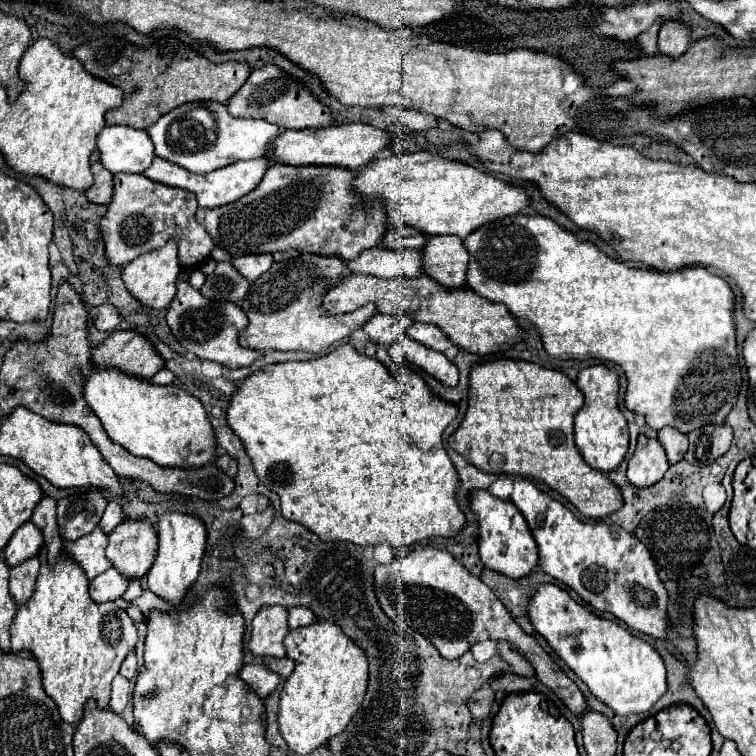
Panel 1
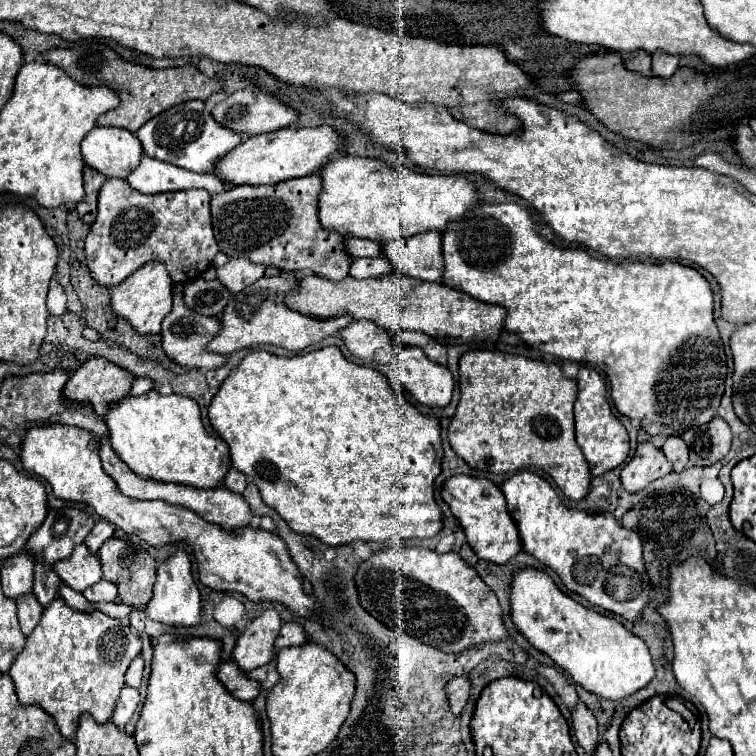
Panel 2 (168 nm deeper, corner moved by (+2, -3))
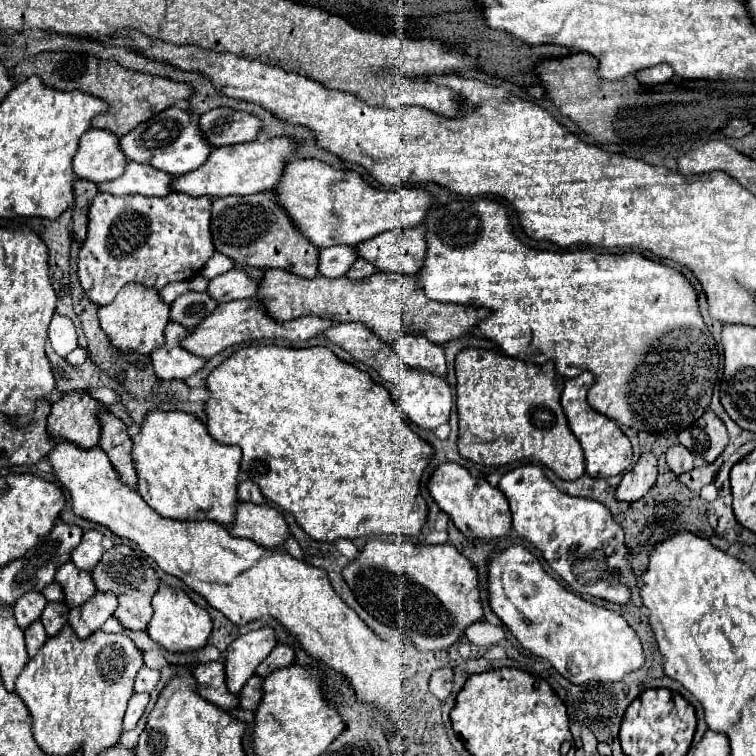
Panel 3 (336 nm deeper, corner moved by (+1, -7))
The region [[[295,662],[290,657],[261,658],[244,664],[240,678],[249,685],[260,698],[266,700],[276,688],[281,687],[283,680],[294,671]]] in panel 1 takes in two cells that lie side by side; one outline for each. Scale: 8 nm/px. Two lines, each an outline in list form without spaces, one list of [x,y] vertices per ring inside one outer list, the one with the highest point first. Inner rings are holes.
[[[290,657],[283,658],[261,658],[259,660],[263,665],[267,665],[271,671],[274,671],[282,680],[290,677],[294,671],[295,662]]]
[[[259,660],[244,664],[243,670],[240,671],[240,678],[263,700],[266,700],[283,683],[278,674]]]

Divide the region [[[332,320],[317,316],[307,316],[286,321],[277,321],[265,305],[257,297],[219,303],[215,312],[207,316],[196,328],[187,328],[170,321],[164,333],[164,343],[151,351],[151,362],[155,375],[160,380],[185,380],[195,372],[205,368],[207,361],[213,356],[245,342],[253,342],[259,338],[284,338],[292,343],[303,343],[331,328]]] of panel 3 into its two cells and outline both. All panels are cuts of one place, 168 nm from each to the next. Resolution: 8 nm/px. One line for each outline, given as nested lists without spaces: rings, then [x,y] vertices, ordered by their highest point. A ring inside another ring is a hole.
[[[257,297],[235,300],[226,303],[219,303],[215,312],[207,316],[202,324],[192,328],[191,336],[183,340],[183,349],[187,349],[195,356],[203,357],[209,361],[210,358],[245,342],[253,342],[259,338],[284,338],[292,343],[303,343],[331,328],[332,320],[323,319],[317,316],[307,316],[286,321],[277,321],[269,312],[266,312],[265,305]]]
[[[170,321],[164,333],[164,343],[151,351],[155,375],[160,380],[185,380],[205,368],[207,360],[183,349],[182,342],[191,336],[192,329]]]

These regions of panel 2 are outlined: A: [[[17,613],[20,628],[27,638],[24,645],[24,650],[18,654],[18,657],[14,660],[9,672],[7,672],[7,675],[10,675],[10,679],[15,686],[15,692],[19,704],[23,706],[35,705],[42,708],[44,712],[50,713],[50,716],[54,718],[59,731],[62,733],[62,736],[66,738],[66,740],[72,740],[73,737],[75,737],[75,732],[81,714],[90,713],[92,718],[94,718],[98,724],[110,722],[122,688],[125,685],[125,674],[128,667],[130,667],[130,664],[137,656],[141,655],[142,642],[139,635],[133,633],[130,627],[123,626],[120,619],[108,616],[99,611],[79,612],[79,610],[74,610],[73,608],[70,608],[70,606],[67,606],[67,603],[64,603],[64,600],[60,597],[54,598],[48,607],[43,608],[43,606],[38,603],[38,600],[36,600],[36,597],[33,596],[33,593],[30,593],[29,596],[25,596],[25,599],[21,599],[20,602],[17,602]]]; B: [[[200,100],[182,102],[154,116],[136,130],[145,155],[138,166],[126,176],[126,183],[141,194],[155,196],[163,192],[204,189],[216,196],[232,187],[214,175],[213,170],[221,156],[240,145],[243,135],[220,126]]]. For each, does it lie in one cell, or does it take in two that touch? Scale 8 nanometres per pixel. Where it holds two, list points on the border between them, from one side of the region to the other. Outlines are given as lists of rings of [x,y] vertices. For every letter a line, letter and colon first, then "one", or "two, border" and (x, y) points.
A: two, border (43, 608), (36, 626), (27, 637)
B: two, border (144, 155), (149, 155), (163, 162), (173, 163), (189, 171), (212, 173)

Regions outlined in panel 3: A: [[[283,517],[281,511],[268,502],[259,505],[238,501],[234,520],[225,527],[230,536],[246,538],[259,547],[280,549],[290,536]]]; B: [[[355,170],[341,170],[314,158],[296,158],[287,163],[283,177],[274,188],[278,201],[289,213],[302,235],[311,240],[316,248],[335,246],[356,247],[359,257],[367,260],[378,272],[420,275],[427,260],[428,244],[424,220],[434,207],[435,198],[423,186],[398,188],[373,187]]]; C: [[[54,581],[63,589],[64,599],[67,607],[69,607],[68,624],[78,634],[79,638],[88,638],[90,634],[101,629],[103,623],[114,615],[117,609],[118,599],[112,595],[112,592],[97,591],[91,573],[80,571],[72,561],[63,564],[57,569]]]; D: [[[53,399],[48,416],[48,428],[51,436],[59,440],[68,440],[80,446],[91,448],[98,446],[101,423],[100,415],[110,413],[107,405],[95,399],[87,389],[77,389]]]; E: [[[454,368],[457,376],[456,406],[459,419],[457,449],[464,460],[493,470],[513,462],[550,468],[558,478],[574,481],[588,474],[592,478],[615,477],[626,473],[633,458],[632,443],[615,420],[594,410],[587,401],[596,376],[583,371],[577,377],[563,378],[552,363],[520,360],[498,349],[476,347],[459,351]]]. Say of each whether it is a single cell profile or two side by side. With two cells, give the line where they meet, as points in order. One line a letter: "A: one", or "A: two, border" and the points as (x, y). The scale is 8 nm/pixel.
A: one
B: two, border (423, 225), (383, 231), (379, 235), (374, 235), (355, 246)
C: two, border (98, 591), (85, 602), (70, 609)
D: one
E: two, border (566, 379), (560, 394), (560, 406), (566, 417), (569, 431), (582, 449), (586, 473)

